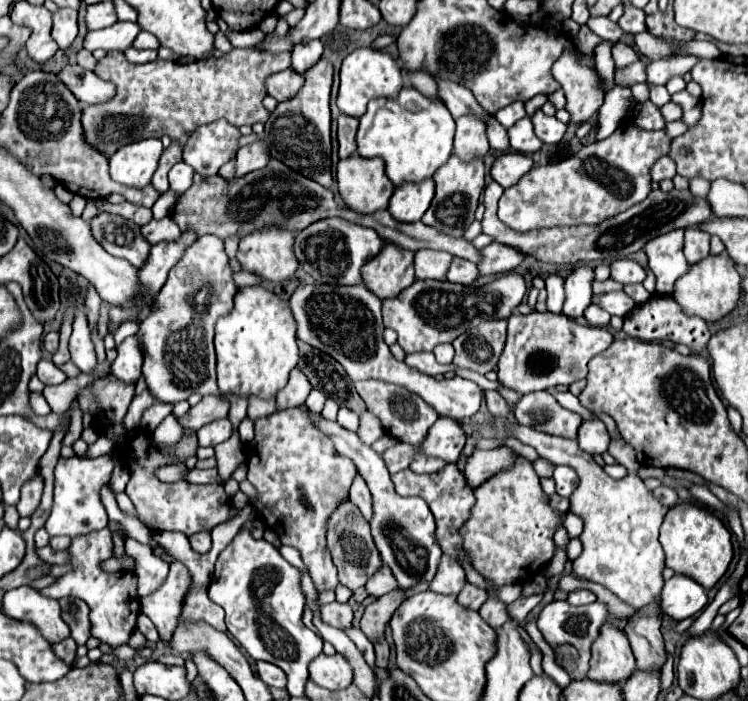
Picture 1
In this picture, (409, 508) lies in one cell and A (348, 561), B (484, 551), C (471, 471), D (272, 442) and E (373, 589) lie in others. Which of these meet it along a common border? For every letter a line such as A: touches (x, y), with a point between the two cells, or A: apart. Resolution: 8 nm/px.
A: touches (375, 544)
B: apart
C: apart
D: touches (332, 442)
E: touches (392, 574)

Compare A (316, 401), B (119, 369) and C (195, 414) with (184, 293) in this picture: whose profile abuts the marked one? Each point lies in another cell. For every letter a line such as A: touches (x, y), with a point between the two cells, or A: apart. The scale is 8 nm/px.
A: apart
B: touches (142, 353)
C: touches (211, 394)

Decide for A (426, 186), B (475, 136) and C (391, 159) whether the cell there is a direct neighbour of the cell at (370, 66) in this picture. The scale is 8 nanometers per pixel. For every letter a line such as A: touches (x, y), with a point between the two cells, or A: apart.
A: apart
B: apart
C: touches (380, 97)

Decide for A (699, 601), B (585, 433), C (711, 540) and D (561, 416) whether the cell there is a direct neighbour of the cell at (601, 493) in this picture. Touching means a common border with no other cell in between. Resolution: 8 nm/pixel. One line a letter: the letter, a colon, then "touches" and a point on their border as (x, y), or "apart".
A: touches (661, 590)
B: touches (583, 450)
C: touches (658, 537)
D: touches (544, 431)

